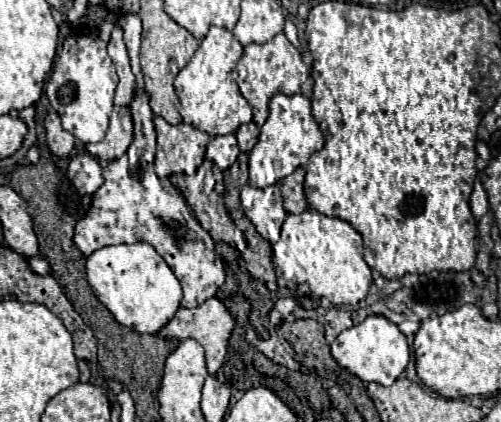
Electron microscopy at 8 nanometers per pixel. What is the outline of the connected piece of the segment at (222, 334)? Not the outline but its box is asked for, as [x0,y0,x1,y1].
[158,297,234,375]

